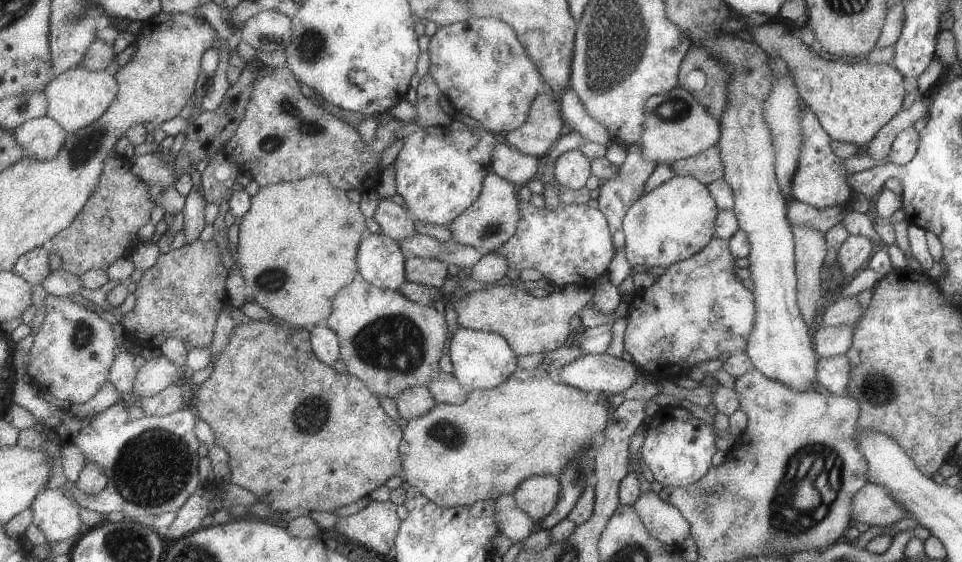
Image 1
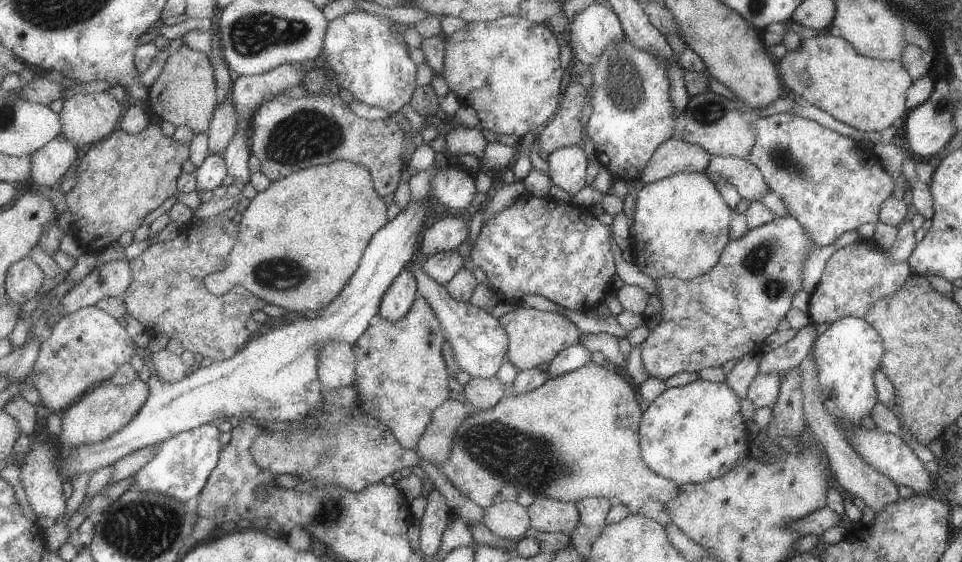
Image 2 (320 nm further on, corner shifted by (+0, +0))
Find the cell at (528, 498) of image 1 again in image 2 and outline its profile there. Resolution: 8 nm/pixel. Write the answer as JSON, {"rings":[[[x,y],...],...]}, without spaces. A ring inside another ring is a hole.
{"rings":[[[538,497],[526,507],[528,524],[537,532],[567,532],[575,529],[579,518],[578,507],[573,502]]]}

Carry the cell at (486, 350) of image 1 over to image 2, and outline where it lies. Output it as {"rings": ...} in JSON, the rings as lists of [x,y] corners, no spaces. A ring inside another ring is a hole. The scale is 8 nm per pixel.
{"rings":[[[417,266],[414,274],[417,276],[418,295],[430,303],[439,322],[442,323],[446,342],[451,348],[453,359],[458,368],[472,377],[485,379],[494,376],[499,366],[505,361],[506,351],[509,349],[505,328],[484,310],[469,304],[469,302],[458,302],[457,299],[451,298],[447,286],[435,282],[423,267]]]}

